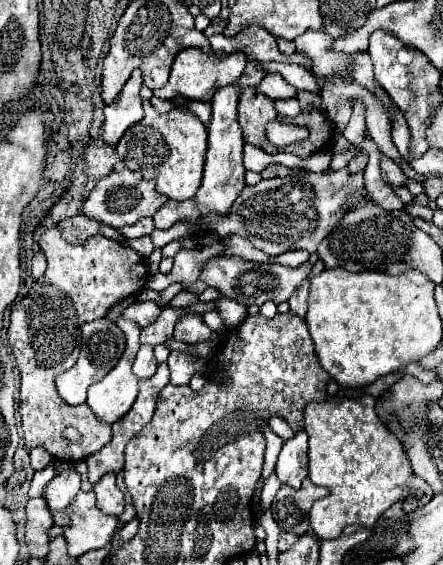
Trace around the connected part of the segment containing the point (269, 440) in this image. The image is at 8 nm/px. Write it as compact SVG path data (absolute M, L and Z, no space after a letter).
M262 425L262 433L264 433L264 439L266 439L266 453L264 453L264 471L262 471L262 477L268 479L268 475L274 471L274 465L276 465L276 459L278 459L278 453L284 445L284 441L272 433L272 429L266 425Z

